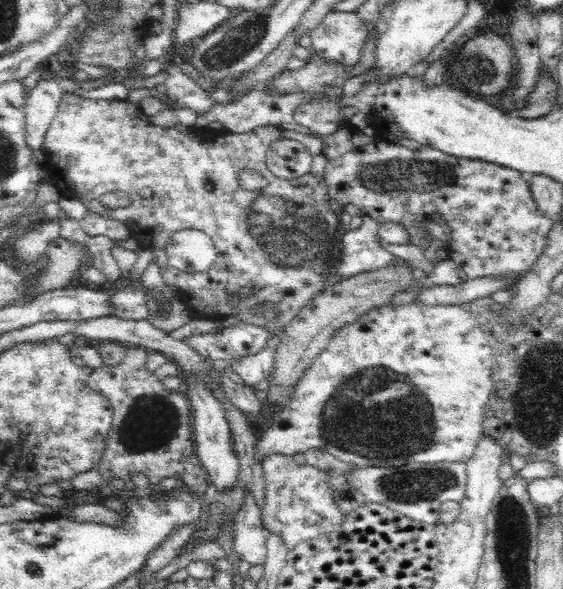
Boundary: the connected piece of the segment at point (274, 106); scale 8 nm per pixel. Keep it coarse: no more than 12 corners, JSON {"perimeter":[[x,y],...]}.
{"perimeter":[[262,86],[198,114],[194,129],[220,122],[232,133],[272,125],[312,135],[293,114],[313,92],[269,95]]}

